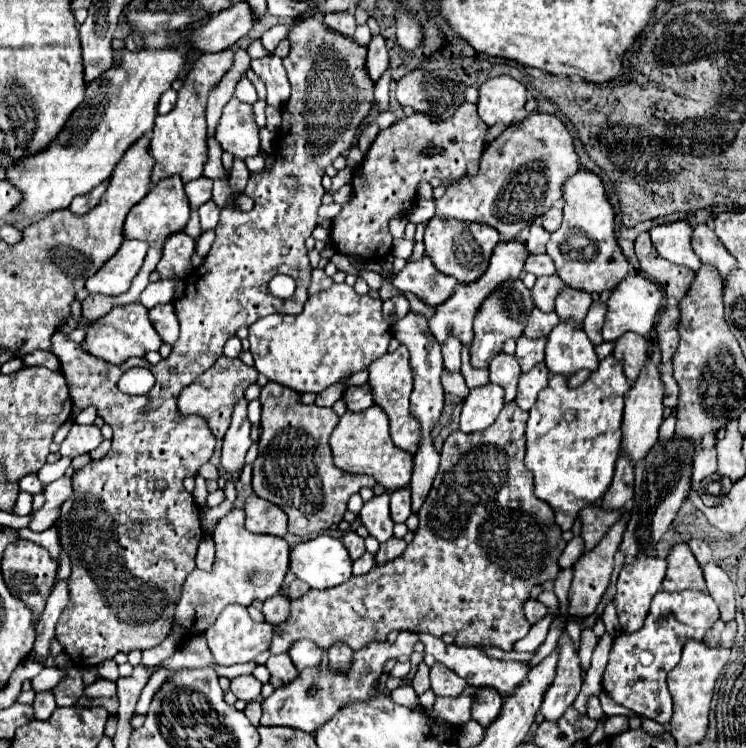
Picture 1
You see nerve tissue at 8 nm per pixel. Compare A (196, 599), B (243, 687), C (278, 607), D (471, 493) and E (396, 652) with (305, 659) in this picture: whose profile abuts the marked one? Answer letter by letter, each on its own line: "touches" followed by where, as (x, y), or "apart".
A: apart
B: apart
C: apart
D: touches (307, 639)
E: touches (309, 668)

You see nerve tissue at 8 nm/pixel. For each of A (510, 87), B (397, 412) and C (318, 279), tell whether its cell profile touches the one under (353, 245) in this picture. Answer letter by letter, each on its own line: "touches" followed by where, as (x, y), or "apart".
A: touches (479, 116)
B: apart
C: apart

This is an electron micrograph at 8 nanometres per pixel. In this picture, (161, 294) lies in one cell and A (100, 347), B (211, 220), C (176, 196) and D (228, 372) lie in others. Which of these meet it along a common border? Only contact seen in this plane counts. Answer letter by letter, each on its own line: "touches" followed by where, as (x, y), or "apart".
A: touches (143, 304)
B: apart
C: touches (143, 290)
D: apart

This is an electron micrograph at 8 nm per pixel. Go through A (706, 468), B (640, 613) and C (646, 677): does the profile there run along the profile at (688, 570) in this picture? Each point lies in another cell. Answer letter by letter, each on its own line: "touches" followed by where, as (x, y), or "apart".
A: apart
B: touches (665, 574)
C: touches (683, 590)

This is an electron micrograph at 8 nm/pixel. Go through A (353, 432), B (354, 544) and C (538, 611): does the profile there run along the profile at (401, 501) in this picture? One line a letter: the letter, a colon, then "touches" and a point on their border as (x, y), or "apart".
A: touches (398, 489)
B: apart
C: apart

